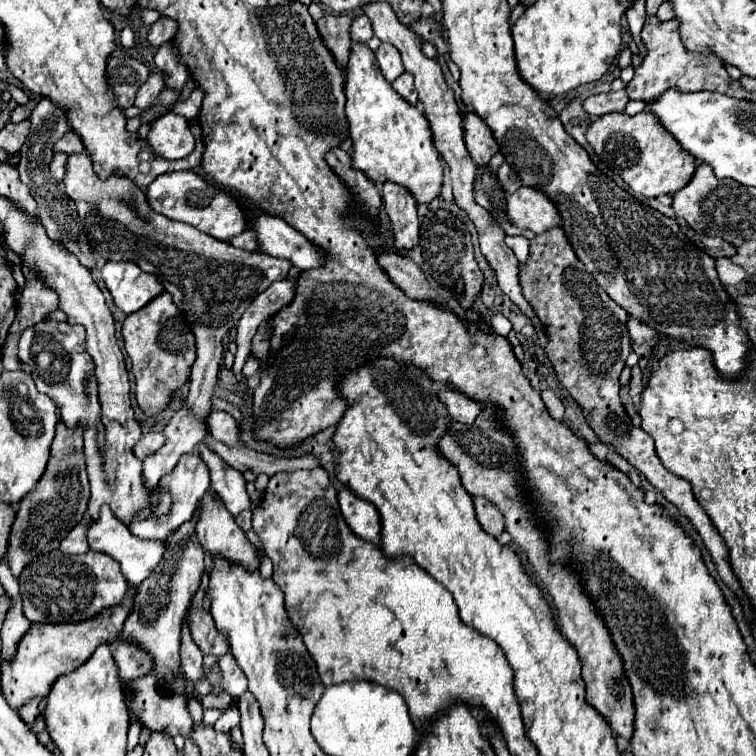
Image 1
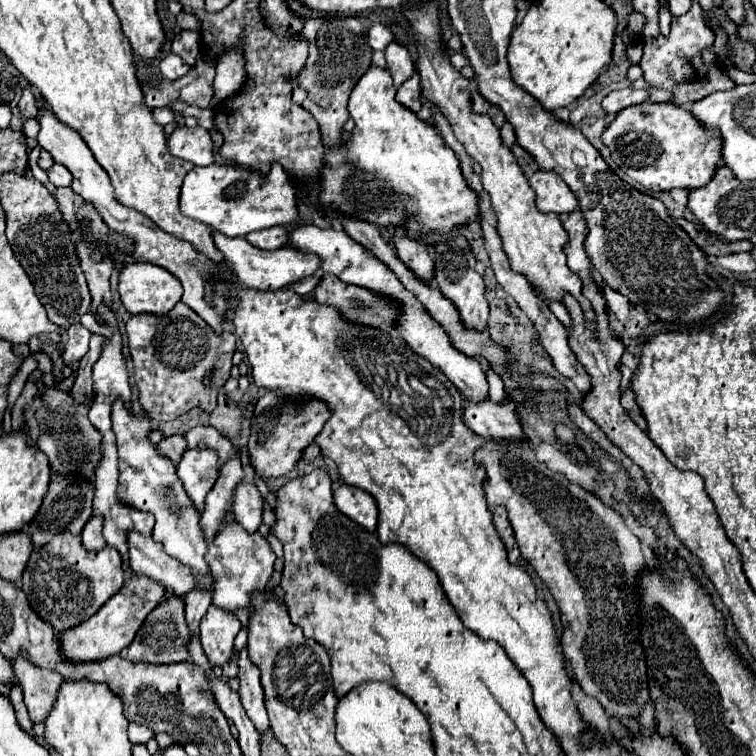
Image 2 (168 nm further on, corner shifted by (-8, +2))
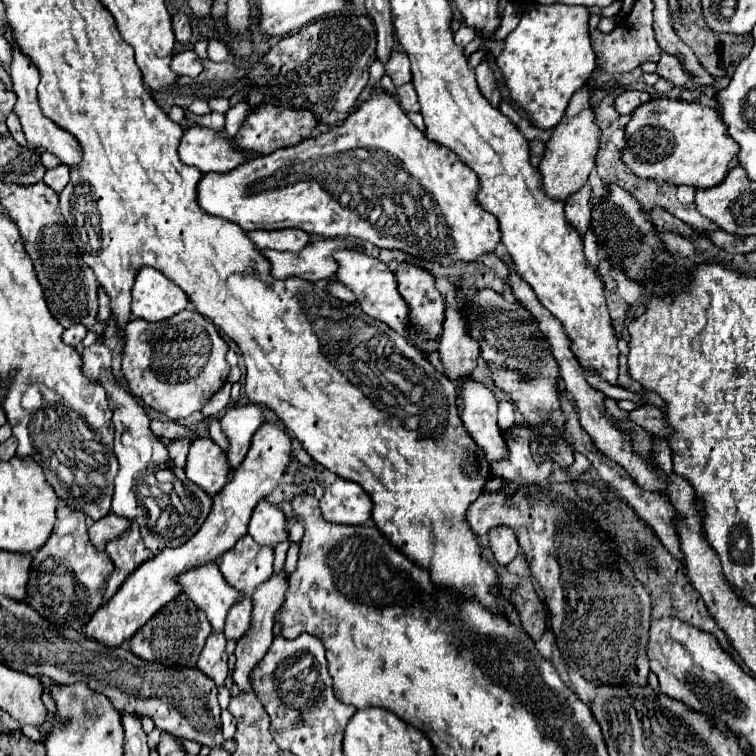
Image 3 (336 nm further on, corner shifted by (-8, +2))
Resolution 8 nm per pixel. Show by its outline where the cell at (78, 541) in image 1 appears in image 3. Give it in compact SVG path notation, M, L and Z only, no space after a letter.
M110 513L110 515L102 517L100 521L94 521L92 527L88 529L88 535L90 535L92 545L98 551L104 551L108 541L120 537L120 533L124 533L124 529L128 529L128 525L130 525L130 519L124 519L124 517Z

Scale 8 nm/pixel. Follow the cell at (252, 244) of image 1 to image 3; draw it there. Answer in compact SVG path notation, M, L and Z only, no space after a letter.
M280 229L280 231L250 231L248 237L258 249L276 251L302 251L310 243L310 235L300 229Z

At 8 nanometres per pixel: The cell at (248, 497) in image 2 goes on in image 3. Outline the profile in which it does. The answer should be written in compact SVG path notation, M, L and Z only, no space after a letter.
M260 501L252 513L248 535L260 545L274 547L274 545L286 541L284 525L286 525L284 513L276 505Z

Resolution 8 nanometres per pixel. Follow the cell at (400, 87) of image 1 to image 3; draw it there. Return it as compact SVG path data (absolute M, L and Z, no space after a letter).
M406 83L406 85L398 87L396 89L396 97L398 97L402 109L406 109L406 111L418 111L420 109L418 97L416 97L416 91L414 91L412 83Z

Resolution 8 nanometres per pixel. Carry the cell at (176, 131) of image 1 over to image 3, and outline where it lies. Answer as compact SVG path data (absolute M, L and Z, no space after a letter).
M200 125L184 131L178 153L184 163L198 167L202 173L228 173L246 161L228 137Z

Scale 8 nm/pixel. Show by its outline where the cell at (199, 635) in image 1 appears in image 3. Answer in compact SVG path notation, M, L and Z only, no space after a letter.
M212 633L200 653L196 667L210 677L218 687L224 685L228 675L228 653L226 653L226 639L224 633Z

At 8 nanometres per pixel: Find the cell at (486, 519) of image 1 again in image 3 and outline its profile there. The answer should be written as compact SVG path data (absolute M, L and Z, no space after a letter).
M496 527L490 531L490 549L496 557L498 565L508 565L520 551L520 545L516 541L516 533L508 527Z

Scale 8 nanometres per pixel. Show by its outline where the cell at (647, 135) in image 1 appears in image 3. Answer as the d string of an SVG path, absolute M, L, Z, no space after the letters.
M652 99L632 115L630 123L626 125L626 143L628 147L622 151L622 161L642 179L658 179L664 183L674 185L692 185L696 189L716 187L724 181L728 173L730 161L736 157L736 143L728 137L726 125L716 117L716 109L700 103L686 103L686 101L670 101L670 99Z

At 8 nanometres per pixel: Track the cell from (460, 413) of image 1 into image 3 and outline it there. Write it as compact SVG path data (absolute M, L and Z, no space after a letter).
M514 427L512 439L508 443L508 457L498 465L492 465L492 471L506 481L512 481L520 487L524 485L540 485L552 473L552 461L546 457L542 463L536 461L532 449L532 429L528 427Z

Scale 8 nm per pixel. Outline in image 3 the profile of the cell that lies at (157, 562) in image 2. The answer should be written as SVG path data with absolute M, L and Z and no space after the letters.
M214 563L178 575L178 583L182 585L182 593L188 595L208 615L214 631L224 629L228 611L232 605L236 605L236 601L244 599L240 591L232 589L224 581L218 565Z

